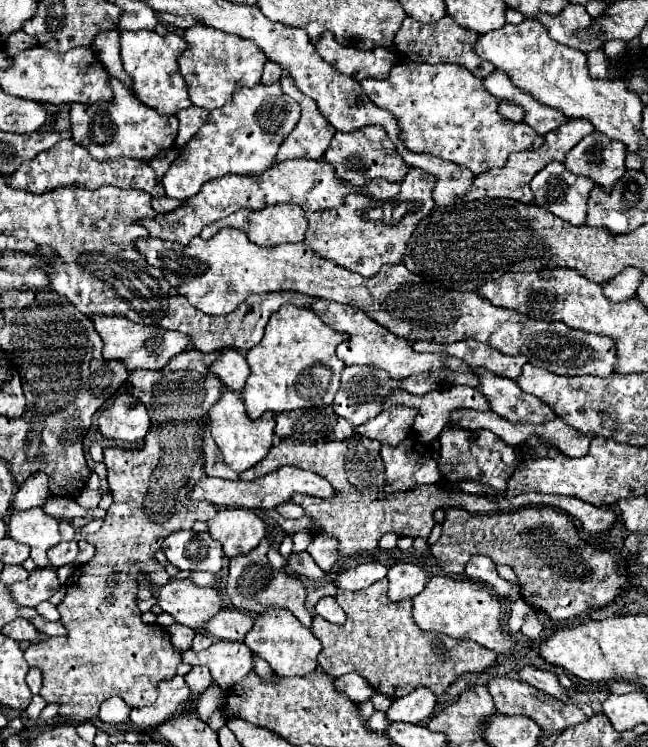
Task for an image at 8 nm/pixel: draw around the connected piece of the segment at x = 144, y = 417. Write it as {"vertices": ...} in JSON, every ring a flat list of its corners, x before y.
{"vertices":[[129,392,115,396,113,404,99,414,99,432,105,438,137,442,143,440,151,426,147,408]]}

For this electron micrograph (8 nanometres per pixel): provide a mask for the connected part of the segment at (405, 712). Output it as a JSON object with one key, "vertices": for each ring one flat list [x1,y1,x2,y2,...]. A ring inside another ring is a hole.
{"vertices":[[419,686,413,692,409,692,405,698,393,700,391,708,387,710,387,718,391,722,419,724,433,716,435,704,437,704,437,696,433,696,433,692,429,692,429,688]]}

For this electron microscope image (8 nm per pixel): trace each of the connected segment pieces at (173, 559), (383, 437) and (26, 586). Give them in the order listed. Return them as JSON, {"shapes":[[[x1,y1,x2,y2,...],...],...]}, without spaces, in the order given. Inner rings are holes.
{"shapes":[[[179,530,163,540,167,560,181,570,219,572,223,566,223,550,207,532]],[[387,408,373,420,355,428,355,434,379,440,381,444,397,446,401,440,407,438,409,428,413,426,415,408]],[[37,568,29,574,27,580,9,586,13,598,21,606,37,606,43,600,49,600,61,588,53,568]]]}

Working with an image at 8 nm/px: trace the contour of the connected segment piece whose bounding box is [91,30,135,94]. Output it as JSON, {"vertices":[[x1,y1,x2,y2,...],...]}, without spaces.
{"vertices":[[111,30,111,32,101,32,93,38,91,42,91,50,95,52,95,56,99,56,99,60,105,64,105,68,109,70,109,74,113,78,117,78,119,82,125,82,125,86,133,92,133,80,127,72,123,72,123,64,119,58,119,30]]}

